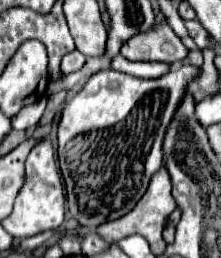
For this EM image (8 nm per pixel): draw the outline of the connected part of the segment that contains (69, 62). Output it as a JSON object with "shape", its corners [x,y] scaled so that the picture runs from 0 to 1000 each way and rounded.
{"shape":[[[335,190],[335,198],[317,198],[317,205],[299,205],[299,213],[281,221],[271,275],[281,275],[290,291],[317,283],[317,275],[353,275],[353,267],[371,267],[380,236],[389,236],[389,221],[380,221],[353,190]]]}

